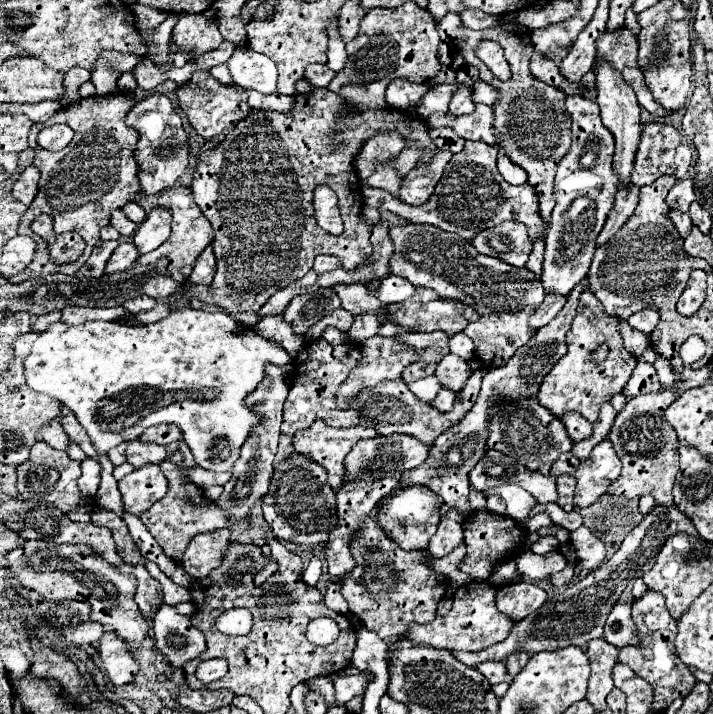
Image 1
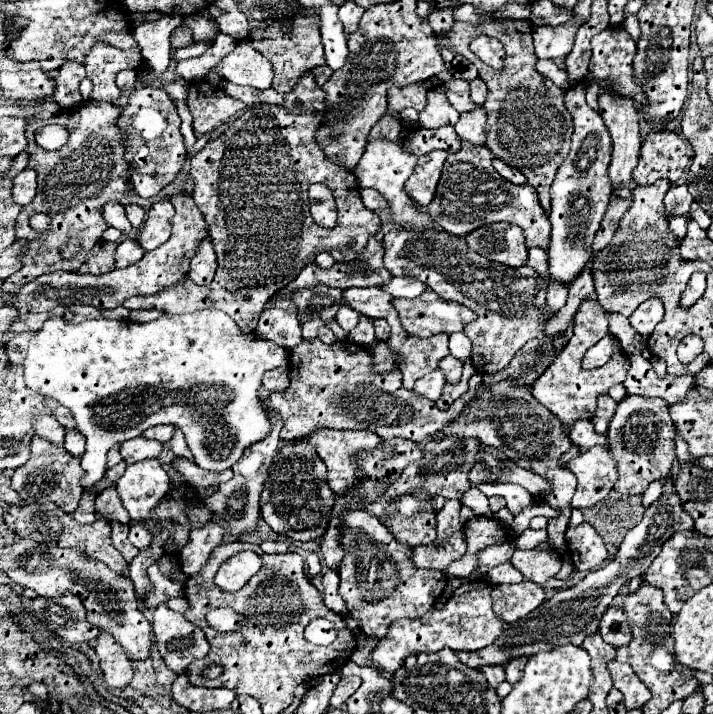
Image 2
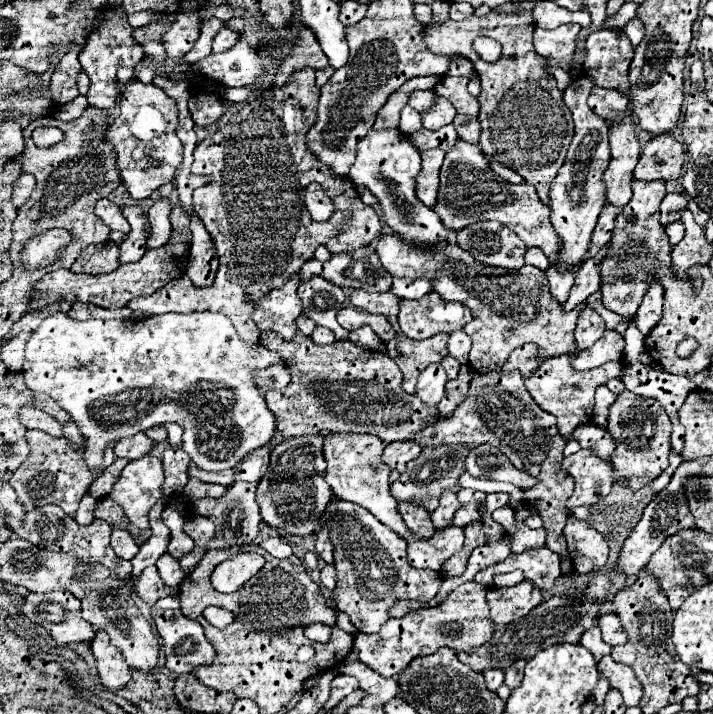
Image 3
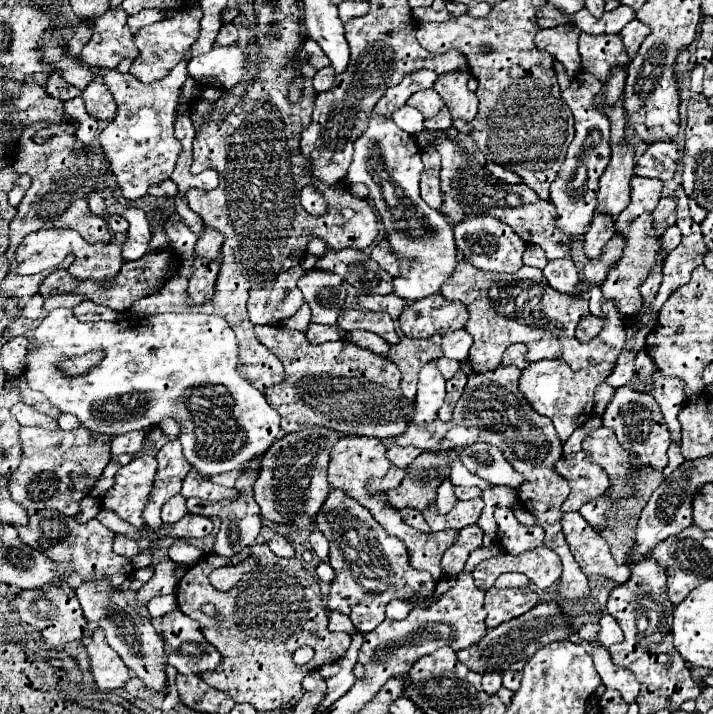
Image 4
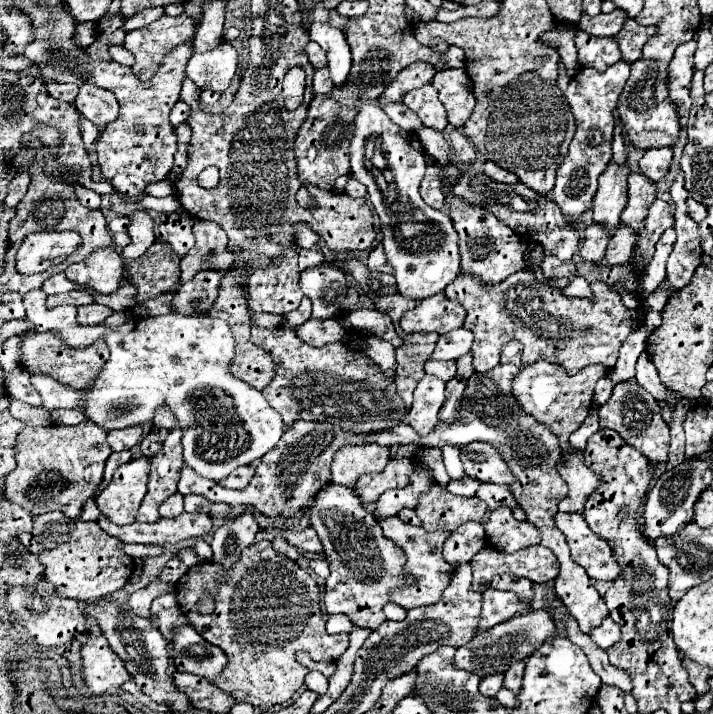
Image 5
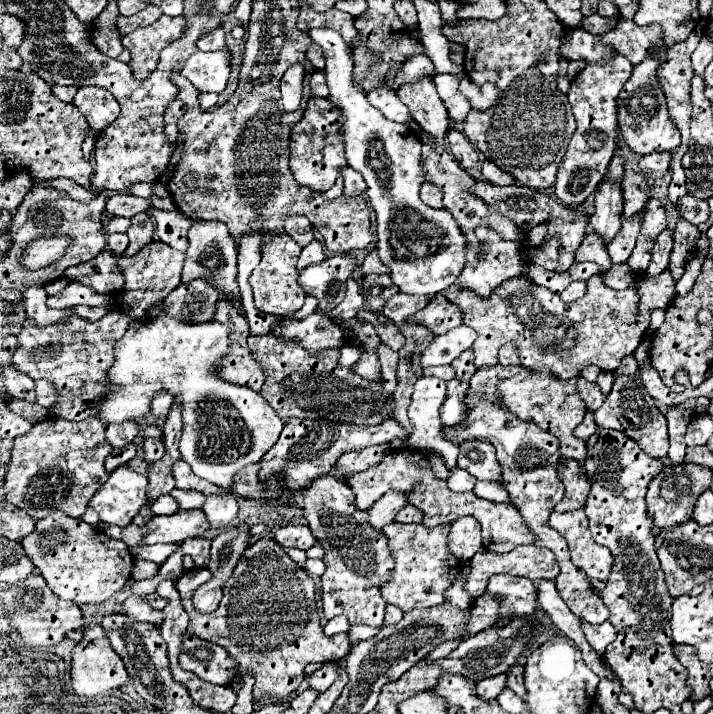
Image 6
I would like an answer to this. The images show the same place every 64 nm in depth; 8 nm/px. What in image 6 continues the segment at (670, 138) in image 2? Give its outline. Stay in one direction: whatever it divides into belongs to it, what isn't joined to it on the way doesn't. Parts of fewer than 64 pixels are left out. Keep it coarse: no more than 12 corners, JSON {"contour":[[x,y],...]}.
{"contour":[[652,152],[640,158],[640,170],[656,180],[668,174],[670,152]]}

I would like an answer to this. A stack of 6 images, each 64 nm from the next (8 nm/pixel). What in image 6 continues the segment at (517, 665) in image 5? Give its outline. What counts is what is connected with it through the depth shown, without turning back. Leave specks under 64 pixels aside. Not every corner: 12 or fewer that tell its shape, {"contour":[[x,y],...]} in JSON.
{"contour":[[524,666],[508,670],[506,686],[524,698]]}

